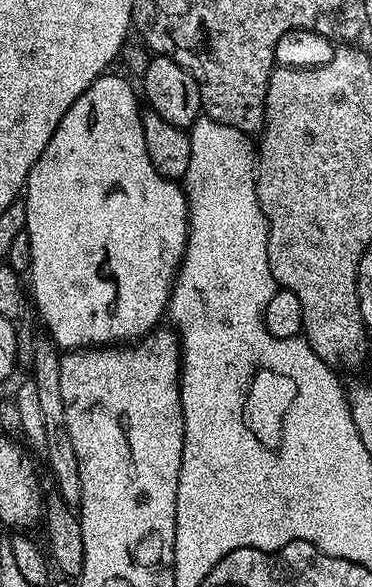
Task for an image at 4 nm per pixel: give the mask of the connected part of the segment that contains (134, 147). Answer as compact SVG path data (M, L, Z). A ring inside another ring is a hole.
M112 75L98 77L76 99L74 106L70 106L70 110L62 114L58 130L54 130L50 142L46 142L46 150L42 150L38 162L34 162L22 193L26 206L24 231L29 234L32 259L30 300L31 303L32 300L36 303L36 312L44 323L47 338L60 350L79 350L85 346L116 346L121 342L135 342L153 331L163 321L160 319L165 319L168 301L172 298L172 281L176 278L188 241L188 197L177 181L167 180L165 176L158 174L158 170L154 170L154 162L150 162L150 154L146 154L146 138L142 138L142 104L138 99L137 89L135 92L130 81Z

